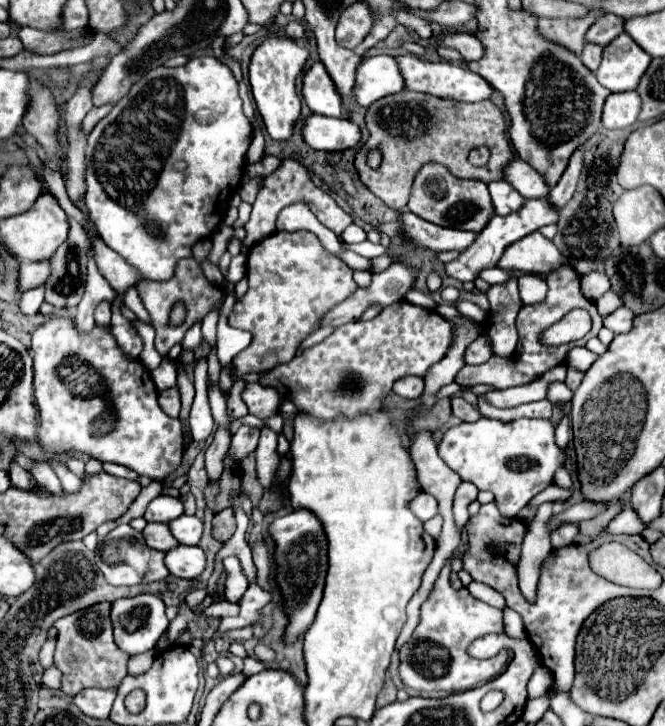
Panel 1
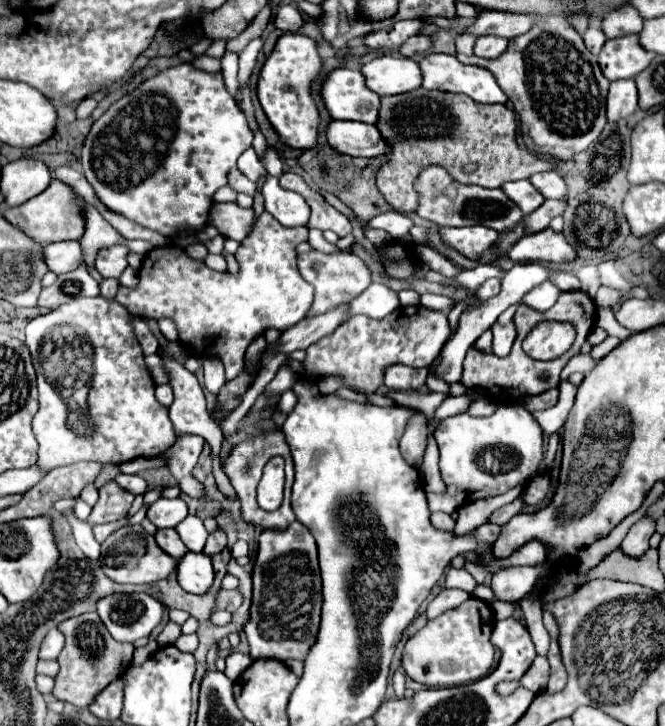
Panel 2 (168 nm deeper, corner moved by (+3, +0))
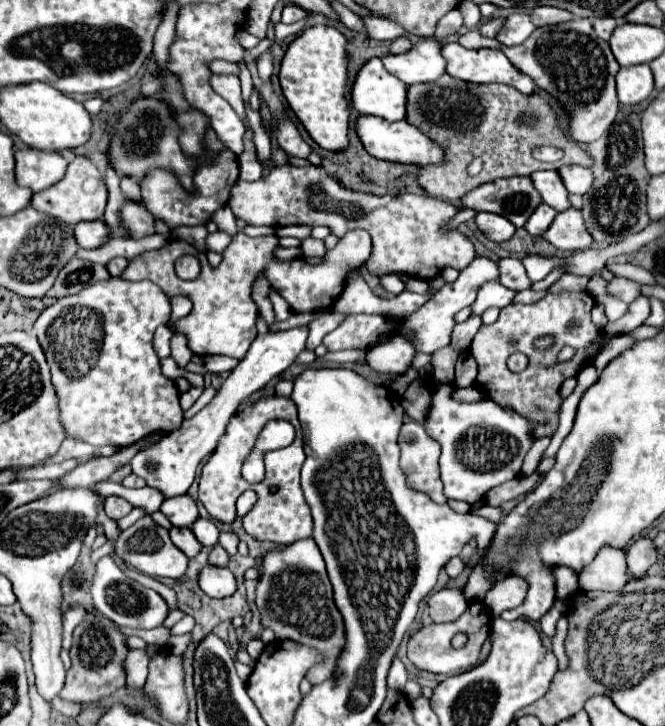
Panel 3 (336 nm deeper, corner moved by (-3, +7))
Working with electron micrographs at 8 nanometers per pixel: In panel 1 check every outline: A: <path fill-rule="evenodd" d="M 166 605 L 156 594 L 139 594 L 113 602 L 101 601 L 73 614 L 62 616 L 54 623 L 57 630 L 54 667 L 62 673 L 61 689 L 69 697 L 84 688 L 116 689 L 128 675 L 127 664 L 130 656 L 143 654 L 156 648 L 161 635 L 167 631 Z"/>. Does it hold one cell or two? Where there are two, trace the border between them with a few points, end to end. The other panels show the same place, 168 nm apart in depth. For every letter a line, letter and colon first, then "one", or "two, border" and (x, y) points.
A: two, border (112, 602), (109, 617), (113, 640), (129, 656)

